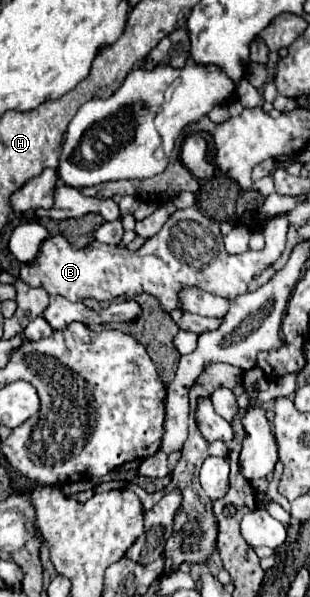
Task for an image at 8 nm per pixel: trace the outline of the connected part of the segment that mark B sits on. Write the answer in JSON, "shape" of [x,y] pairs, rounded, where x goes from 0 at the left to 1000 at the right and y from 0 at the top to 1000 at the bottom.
{"shape":[[[610,347],[610,350],[571,350],[545,367],[539,374],[526,377],[526,384],[468,404],[468,410],[448,417],[448,420],[416,420],[410,414],[397,410],[339,410],[339,407],[319,407],[319,404],[300,404],[287,414],[274,417],[235,417],[216,400],[203,394],[177,394],[177,397],[158,397],[106,441],[87,441],[68,447],[68,461],[61,467],[94,474],[100,481],[139,481],[158,494],[203,494],[216,497],[223,504],[268,504],[281,497],[306,497],[319,504],[339,504],[339,501],[371,501],[371,497],[390,497],[390,494],[442,494],[442,491],[487,491],[500,494],[526,518],[539,521],[558,521],[577,514],[577,501],[571,501],[571,491],[584,481],[610,481],[610,477],[629,477],[629,481],[648,481],[687,494],[706,494],[706,497],[726,497],[726,501],[758,501],[771,497],[777,491],[797,487],[797,477],[816,464],[829,464],[861,444],[874,444],[919,417],[919,394],[926,394],[926,380],[932,380],[932,360],[926,357],[906,357],[906,360],[887,360],[881,367],[861,370],[861,414],[848,420],[790,420],[777,427],[739,427],[726,420],[726,410],[719,410],[719,394],[706,387],[706,377],[694,370],[681,370],[674,363],[655,363],[642,357],[635,347]]]}

